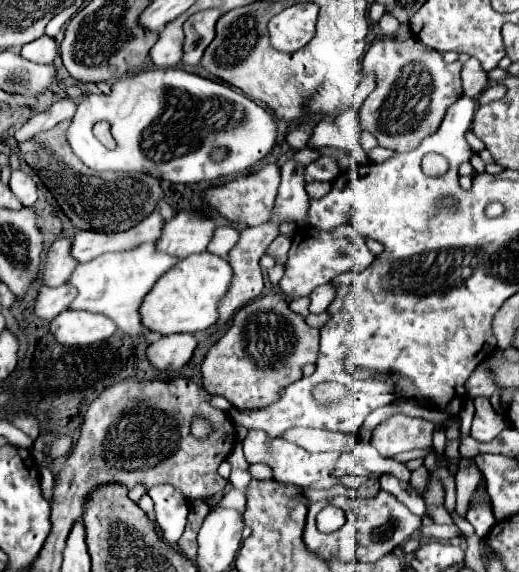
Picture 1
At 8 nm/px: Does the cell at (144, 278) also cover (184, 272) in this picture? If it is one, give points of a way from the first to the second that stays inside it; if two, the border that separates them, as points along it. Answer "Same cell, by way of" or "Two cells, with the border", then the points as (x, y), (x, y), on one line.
Two cells, with the border (144, 298), (147, 297), (148, 292), (152, 291), (154, 284), (160, 279), (160, 276), (163, 276), (170, 268), (175, 267), (179, 260)

